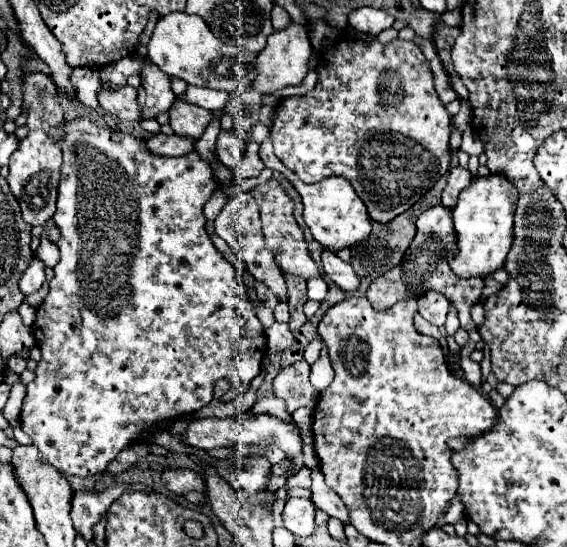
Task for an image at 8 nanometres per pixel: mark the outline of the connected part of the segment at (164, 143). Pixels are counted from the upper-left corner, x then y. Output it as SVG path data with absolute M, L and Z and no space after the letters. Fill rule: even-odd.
M158 133L154 137L150 137L146 141L148 149L152 153L158 153L158 155L174 155L174 157L180 157L184 153L190 153L194 149L194 139L184 139L180 135L164 135L164 133Z

